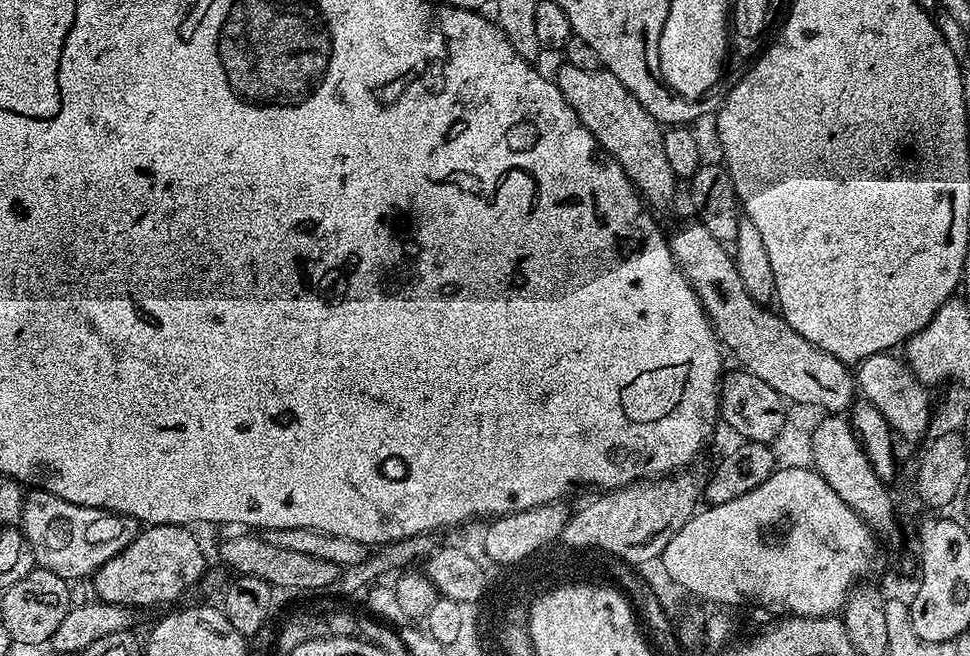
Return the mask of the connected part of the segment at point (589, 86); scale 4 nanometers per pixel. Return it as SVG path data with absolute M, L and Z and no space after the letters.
M561 63L561 68L554 73L558 90L570 102L570 106L578 114L580 122L594 134L596 143L624 167L624 172L632 180L636 191L653 209L668 208L676 196L678 178L674 170L670 170L666 153L662 147L664 133L662 125L642 110L638 98L614 78L603 67L598 70L578 70L578 66Z

